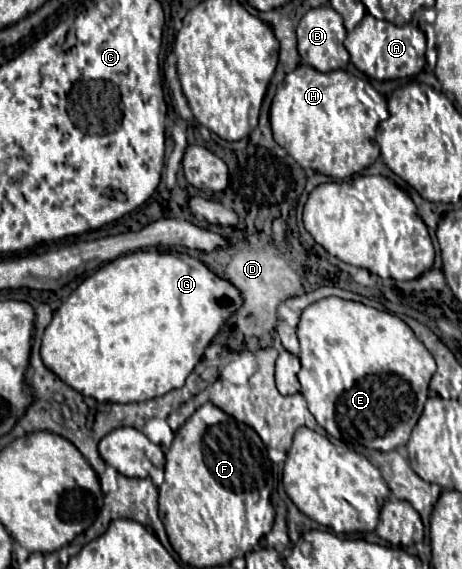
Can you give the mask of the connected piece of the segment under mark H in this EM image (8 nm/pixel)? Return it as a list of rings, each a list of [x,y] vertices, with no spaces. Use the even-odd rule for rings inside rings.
[[[299,65],[283,79],[283,83],[279,83],[273,97],[269,113],[273,137],[303,169],[309,167],[335,179],[351,177],[353,173],[359,173],[365,167],[373,165],[380,156],[375,135],[379,122],[388,117],[387,101],[382,98],[385,97],[378,93],[368,80],[356,78],[346,70],[321,73],[309,65]]]

